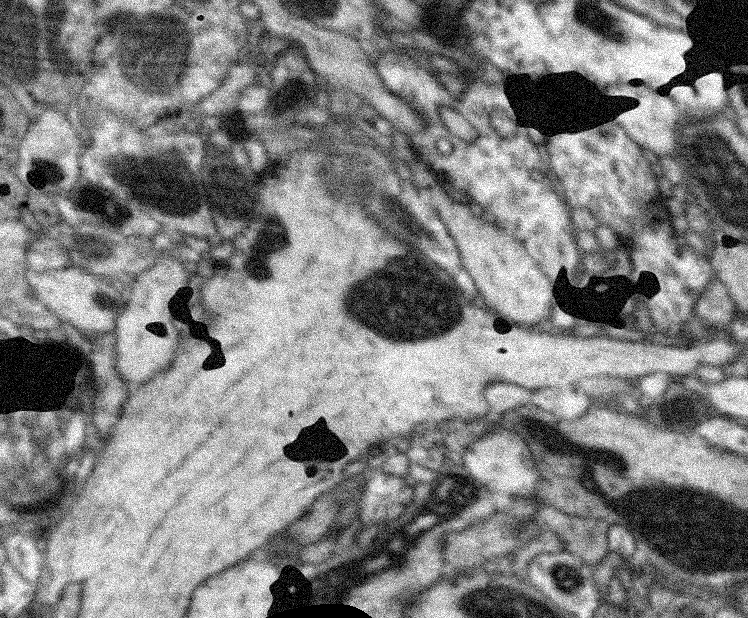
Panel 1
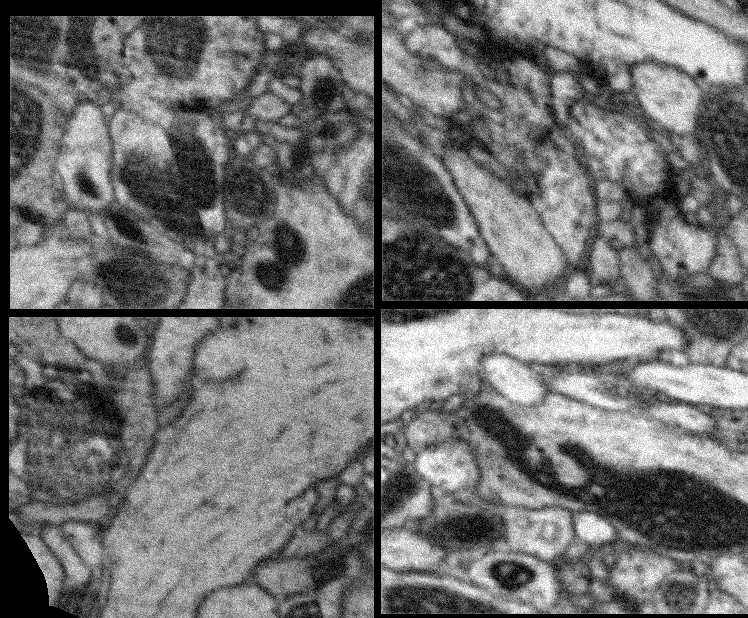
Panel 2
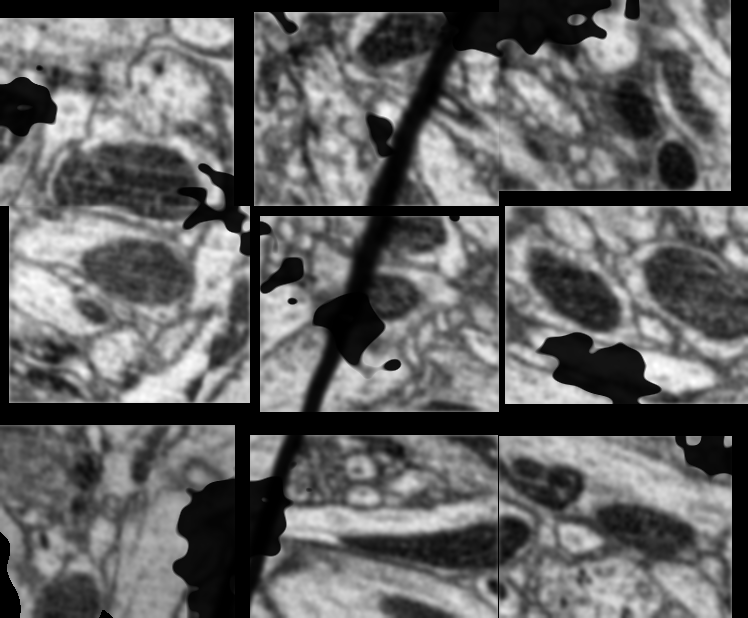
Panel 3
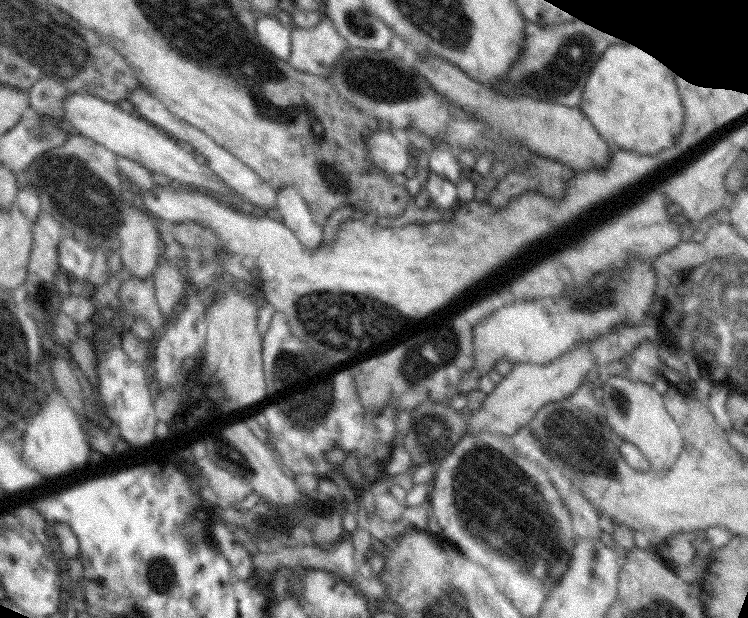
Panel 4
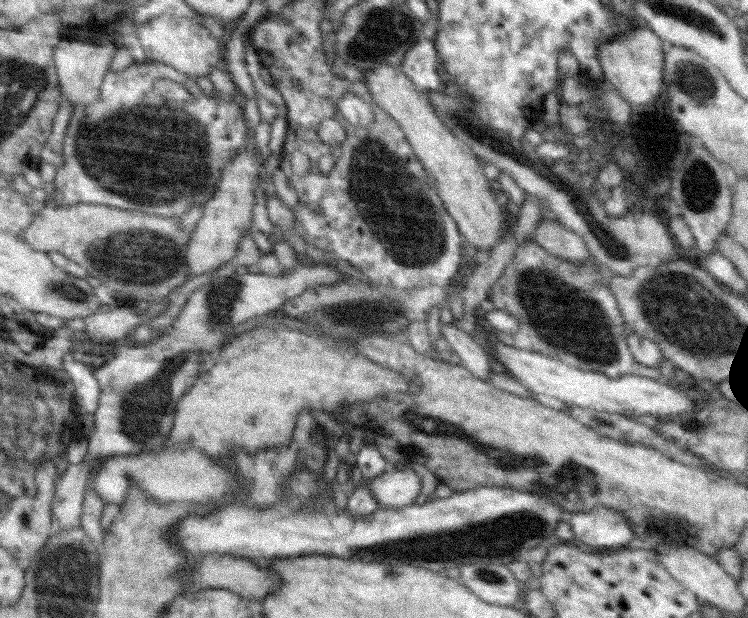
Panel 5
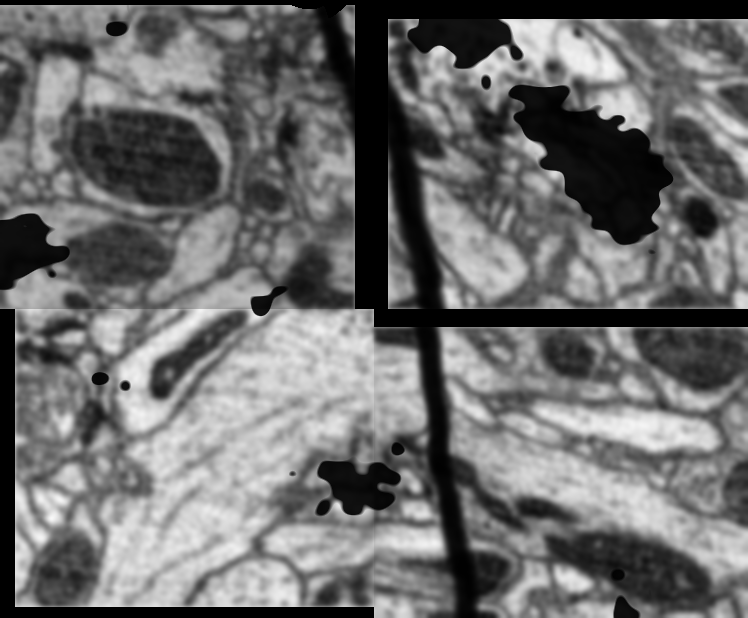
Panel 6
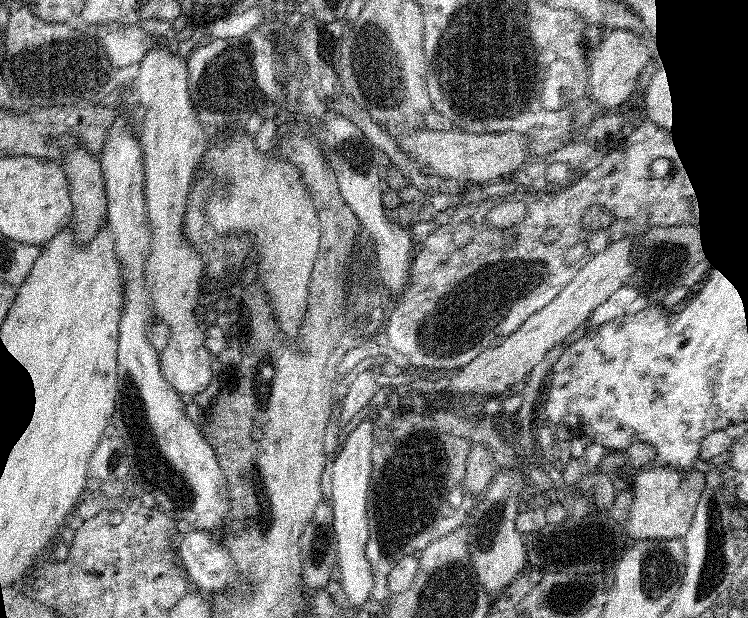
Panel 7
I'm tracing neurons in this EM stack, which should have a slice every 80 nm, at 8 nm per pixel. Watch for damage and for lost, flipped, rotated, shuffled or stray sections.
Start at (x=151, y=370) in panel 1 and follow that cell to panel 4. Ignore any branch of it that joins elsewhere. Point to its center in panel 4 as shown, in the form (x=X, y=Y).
(x=519, y=395)

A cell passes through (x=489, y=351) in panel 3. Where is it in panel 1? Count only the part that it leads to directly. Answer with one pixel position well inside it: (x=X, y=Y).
(x=559, y=396)

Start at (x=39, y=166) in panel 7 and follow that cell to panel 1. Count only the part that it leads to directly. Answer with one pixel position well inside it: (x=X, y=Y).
(x=238, y=611)

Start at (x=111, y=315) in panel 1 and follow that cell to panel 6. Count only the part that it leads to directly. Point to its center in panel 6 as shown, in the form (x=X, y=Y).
(x=57, y=303)

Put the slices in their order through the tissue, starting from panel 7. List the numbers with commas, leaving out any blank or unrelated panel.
7, 5, 3, 6, 4, 2, 1

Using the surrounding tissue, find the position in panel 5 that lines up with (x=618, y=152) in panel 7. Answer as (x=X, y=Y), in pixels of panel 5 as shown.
(x=261, y=58)

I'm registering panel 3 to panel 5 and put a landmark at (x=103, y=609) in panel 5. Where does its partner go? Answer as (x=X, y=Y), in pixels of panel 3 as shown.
(x=127, y=599)

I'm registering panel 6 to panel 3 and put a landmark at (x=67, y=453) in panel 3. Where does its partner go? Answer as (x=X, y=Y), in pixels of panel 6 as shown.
(x=67, y=401)

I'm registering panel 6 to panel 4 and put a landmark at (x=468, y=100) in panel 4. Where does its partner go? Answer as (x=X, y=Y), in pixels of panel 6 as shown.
(x=411, y=573)

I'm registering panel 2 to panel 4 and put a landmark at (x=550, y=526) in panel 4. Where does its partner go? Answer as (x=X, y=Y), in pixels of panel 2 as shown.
(x=131, y=193)

